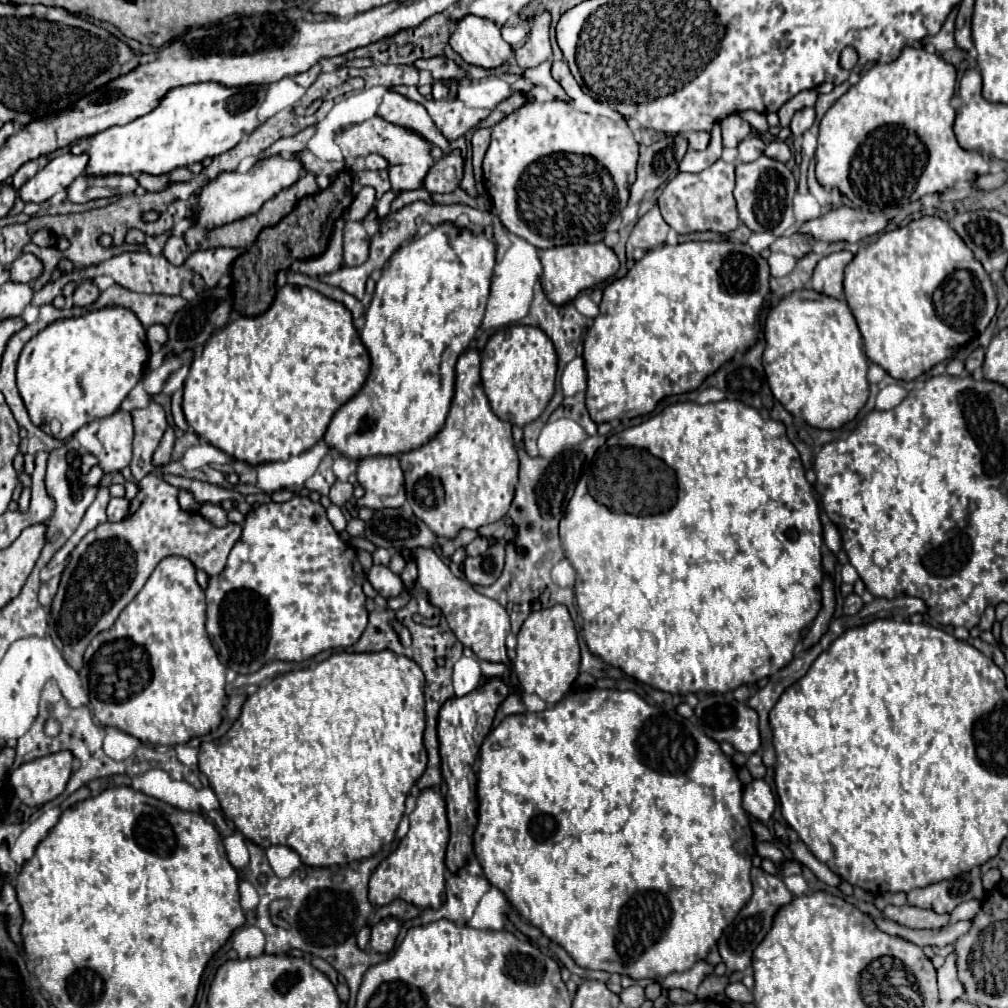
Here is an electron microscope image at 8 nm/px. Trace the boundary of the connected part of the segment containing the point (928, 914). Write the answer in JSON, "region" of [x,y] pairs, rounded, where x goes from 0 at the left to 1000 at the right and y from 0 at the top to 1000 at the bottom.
{"region":[[[881,898],[875,906],[879,912],[885,912],[903,922],[931,922],[940,916],[940,908],[931,908],[927,904],[919,904],[903,898],[895,898],[895,900]]]}

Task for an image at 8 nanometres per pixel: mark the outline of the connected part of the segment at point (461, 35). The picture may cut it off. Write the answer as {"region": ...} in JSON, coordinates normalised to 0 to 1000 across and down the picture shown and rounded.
{"region":[[[470,15],[452,23],[446,45],[464,64],[478,68],[494,68],[508,57],[508,47],[498,39],[496,29],[484,19]]]}

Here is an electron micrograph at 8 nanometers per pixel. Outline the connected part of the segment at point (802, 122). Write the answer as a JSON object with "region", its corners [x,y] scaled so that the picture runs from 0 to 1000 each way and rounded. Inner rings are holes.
{"region":[[[800,106],[796,110],[792,110],[784,122],[784,128],[786,128],[786,136],[794,136],[798,130],[802,130],[806,126],[810,118],[810,112],[808,112],[808,106]]]}

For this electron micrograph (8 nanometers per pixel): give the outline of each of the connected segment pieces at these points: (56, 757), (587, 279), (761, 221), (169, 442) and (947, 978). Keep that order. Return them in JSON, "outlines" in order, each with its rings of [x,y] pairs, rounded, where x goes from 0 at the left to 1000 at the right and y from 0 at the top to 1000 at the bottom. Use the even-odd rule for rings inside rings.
{"outlines":[[[[60,745],[20,759],[8,769],[14,791],[28,801],[42,801],[56,793],[65,783],[71,767],[71,753],[67,745]]],[[[597,239],[538,247],[536,249],[536,259],[540,263],[540,271],[536,275],[536,281],[540,285],[542,297],[548,299],[550,303],[560,303],[560,301],[569,299],[577,289],[587,287],[587,285],[603,279],[615,267],[613,255]]],[[[758,154],[746,162],[732,162],[730,164],[730,188],[728,197],[732,203],[732,215],[736,221],[754,231],[766,231],[768,235],[776,235],[788,225],[788,211],[786,211],[786,195],[790,191],[790,178],[786,170],[768,158],[760,158]]],[[[167,424],[165,430],[163,430],[163,434],[161,434],[161,438],[159,438],[159,441],[157,441],[157,445],[155,445],[155,449],[153,449],[153,453],[151,453],[151,461],[153,463],[163,463],[169,457],[173,436],[175,436],[173,434],[173,426]]],[[[946,945],[938,949],[938,955],[931,961],[931,981],[933,981],[933,995],[942,997],[948,991],[956,991],[956,979],[950,973],[948,967],[948,955],[946,955]]]]}

